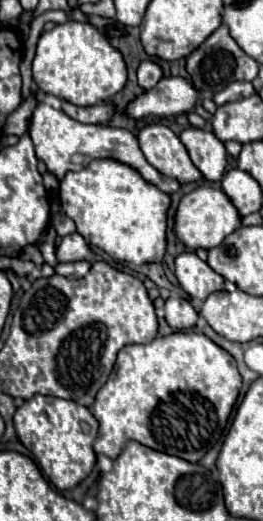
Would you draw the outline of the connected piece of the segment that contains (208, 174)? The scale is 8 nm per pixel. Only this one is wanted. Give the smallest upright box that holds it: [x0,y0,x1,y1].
[179,127,227,181]

